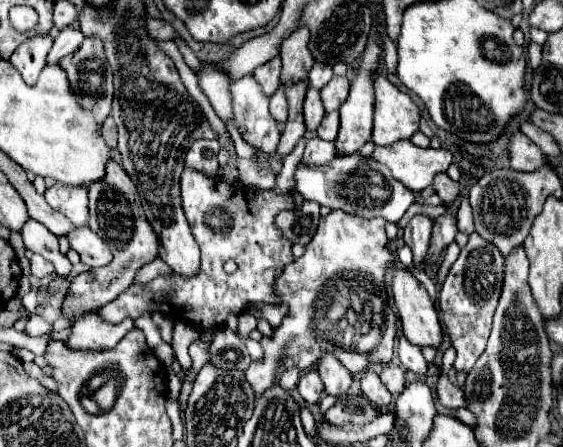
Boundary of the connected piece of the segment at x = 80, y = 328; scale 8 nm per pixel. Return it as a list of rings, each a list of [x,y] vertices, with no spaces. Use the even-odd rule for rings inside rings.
[[[85,313],[81,315],[73,327],[71,327],[71,335],[63,341],[69,349],[107,349],[117,345],[117,341],[121,341],[121,337],[131,331],[133,319],[125,319],[117,325],[109,325],[107,321],[101,321],[99,313]]]

